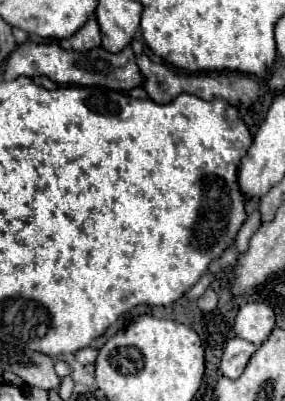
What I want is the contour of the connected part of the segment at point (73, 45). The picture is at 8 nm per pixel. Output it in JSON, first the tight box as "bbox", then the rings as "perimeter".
{"bbox":[59,17,101,51],"perimeter":[[[91,17],[75,35],[59,41],[59,45],[63,49],[71,49],[71,51],[89,51],[89,49],[99,47],[101,45],[101,31],[99,31],[95,17]]]}

